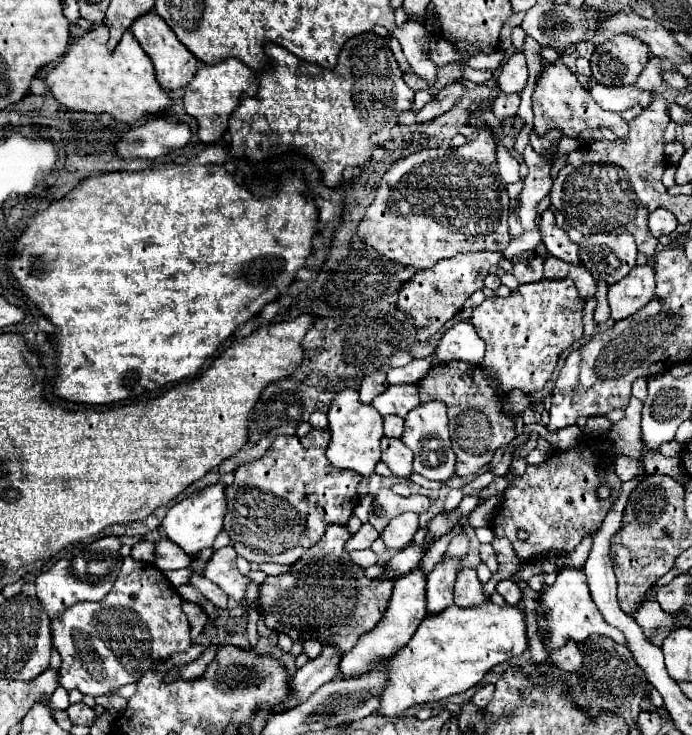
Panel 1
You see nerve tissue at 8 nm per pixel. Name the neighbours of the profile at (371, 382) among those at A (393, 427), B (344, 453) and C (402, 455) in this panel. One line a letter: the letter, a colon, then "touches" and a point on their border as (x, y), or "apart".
A: apart
B: touches (360, 399)
C: apart

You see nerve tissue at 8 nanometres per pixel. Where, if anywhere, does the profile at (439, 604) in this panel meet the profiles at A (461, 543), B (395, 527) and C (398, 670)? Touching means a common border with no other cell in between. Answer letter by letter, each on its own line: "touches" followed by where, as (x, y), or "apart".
A: touches (452, 558)
B: apart
C: touches (441, 612)

